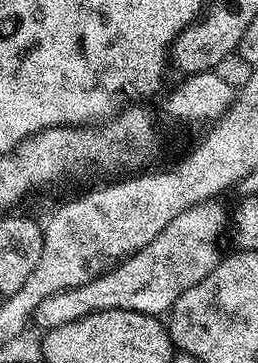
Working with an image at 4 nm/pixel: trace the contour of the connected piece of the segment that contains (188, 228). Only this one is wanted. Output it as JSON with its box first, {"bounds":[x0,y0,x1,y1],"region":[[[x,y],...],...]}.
{"bounds":[34,199,229,330],"region":[[[214,199],[189,206],[189,210],[177,214],[177,218],[173,218],[173,222],[169,222],[169,226],[165,226],[165,230],[161,230],[147,248],[137,250],[132,256],[100,271],[98,276],[81,286],[68,292],[49,294],[49,298],[37,306],[34,323],[46,330],[65,326],[65,322],[73,322],[77,318],[85,318],[85,314],[101,310],[133,310],[157,317],[170,312],[173,302],[177,302],[189,286],[197,286],[197,282],[201,282],[201,278],[219,264],[219,239],[229,228],[228,209],[226,212],[219,203],[218,199]]]}

